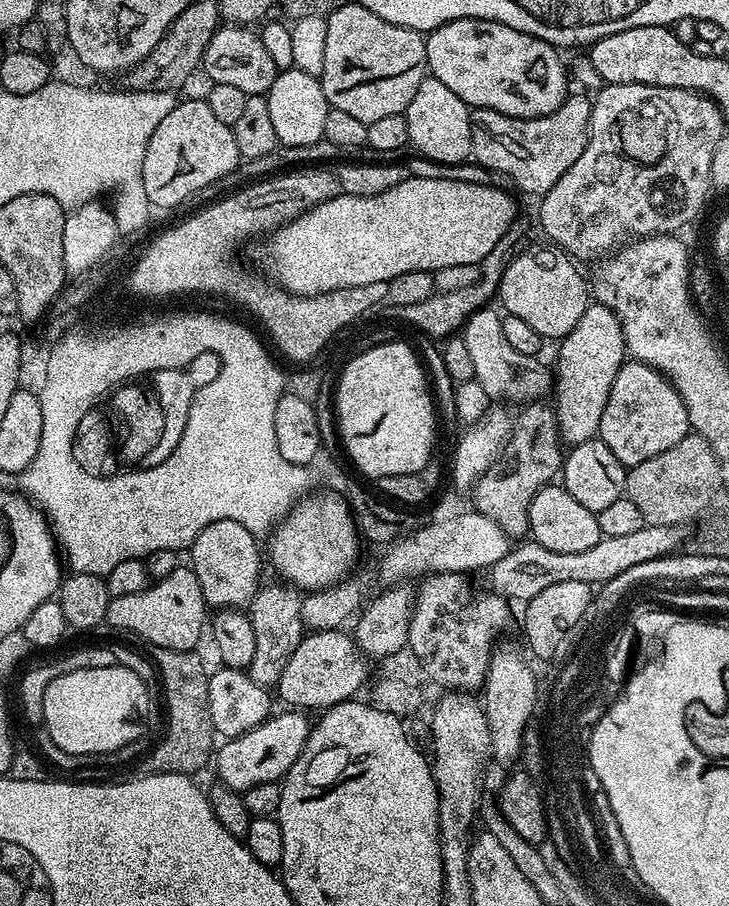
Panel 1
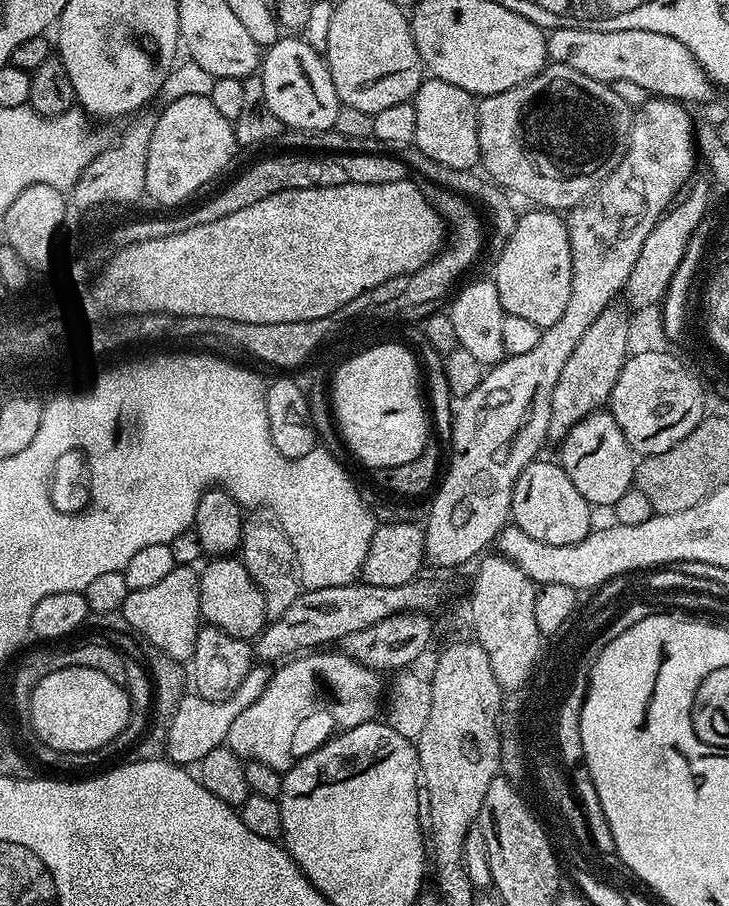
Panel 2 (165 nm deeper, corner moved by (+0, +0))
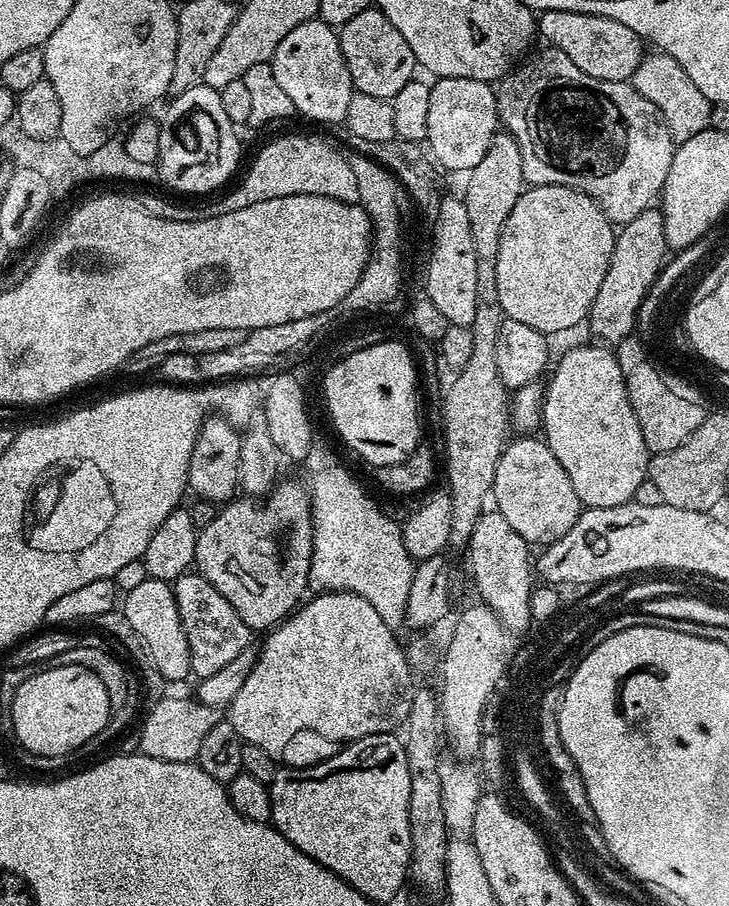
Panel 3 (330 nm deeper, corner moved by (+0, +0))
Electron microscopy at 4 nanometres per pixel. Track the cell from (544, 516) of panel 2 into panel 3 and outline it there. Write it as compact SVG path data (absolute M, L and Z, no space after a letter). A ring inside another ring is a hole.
M524 434L505 447L504 453L500 456L498 462L498 470L494 474L494 486L491 495L496 496L495 511L502 514L502 518L506 518L506 522L510 522L510 526L514 526L514 530L518 530L518 534L522 534L522 538L529 546L547 546L554 543L558 538L562 538L562 534L566 534L566 530L570 530L570 526L574 526L574 522L580 516L582 505L578 494L574 494L574 486L570 483L570 474L566 474L566 470L562 470L562 462L558 462L558 458L554 458L554 454L549 450L547 443L543 439L535 440L535 435Z

